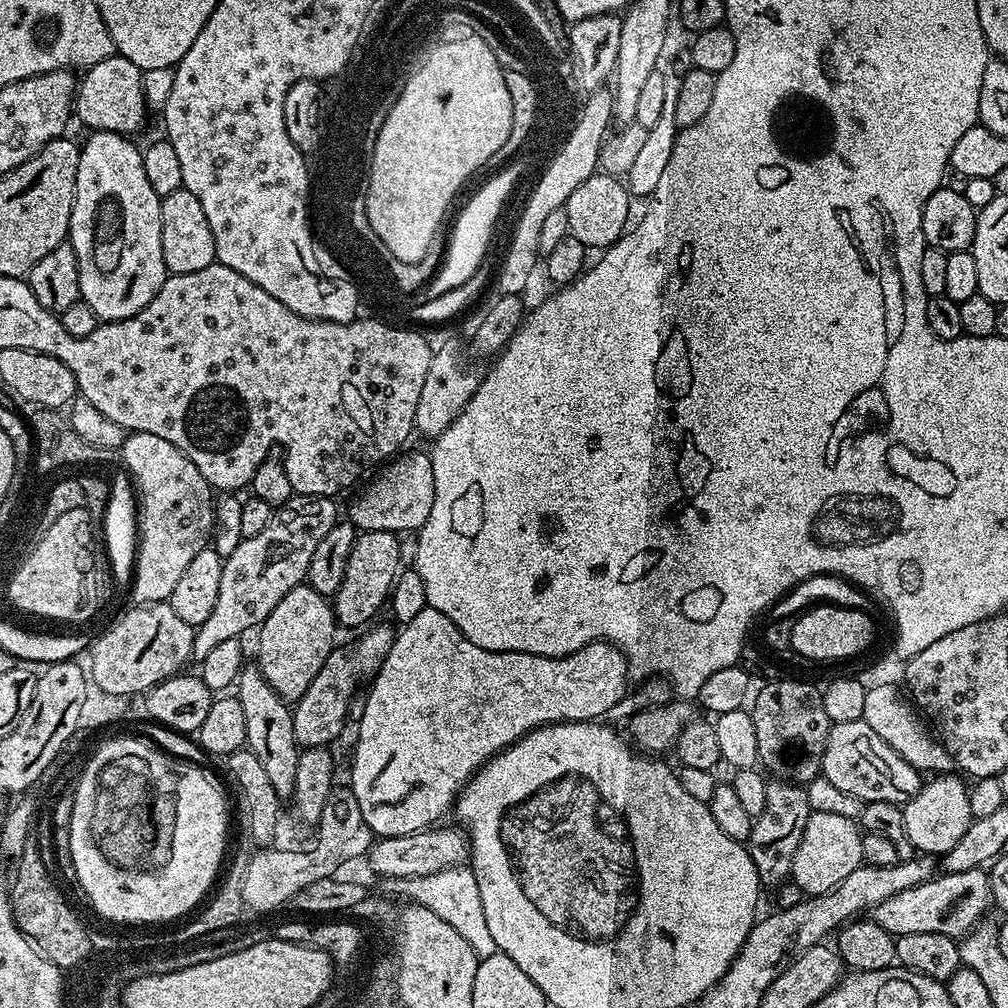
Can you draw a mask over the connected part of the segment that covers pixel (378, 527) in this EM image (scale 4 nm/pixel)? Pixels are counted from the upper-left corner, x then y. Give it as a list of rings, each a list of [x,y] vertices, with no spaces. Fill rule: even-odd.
[[[405,451],[387,461],[364,490],[351,502],[347,519],[359,531],[419,531],[434,506],[434,470],[431,455]]]

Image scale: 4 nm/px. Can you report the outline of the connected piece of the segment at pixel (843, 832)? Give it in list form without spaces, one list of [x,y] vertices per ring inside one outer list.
[[[813,812],[802,830],[802,842],[794,854],[791,883],[797,884],[805,897],[825,896],[842,878],[848,877],[864,863],[865,837],[862,829],[853,817],[833,812]]]

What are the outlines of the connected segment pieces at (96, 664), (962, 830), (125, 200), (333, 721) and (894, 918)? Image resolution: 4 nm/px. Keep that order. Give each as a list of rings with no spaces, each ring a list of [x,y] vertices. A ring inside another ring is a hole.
[[[166,602],[153,604],[151,606],[132,606],[129,612],[124,612],[100,637],[93,639],[90,645],[90,655],[92,654],[92,672],[90,668],[90,680],[93,685],[99,691],[106,694],[118,694],[119,696],[135,696],[137,694],[143,694],[148,691],[149,688],[153,688],[155,684],[159,684],[162,680],[168,680],[171,676],[177,675],[181,671],[180,668],[184,663],[189,663],[192,660],[192,637],[194,635],[193,625],[182,622],[182,618],[178,618],[178,614],[174,614],[174,610]]]
[[[936,774],[930,780],[932,781],[929,784],[927,781],[921,787],[913,800],[909,800],[907,804],[903,805],[904,835],[907,843],[909,845],[912,843],[920,851],[917,853],[943,854],[949,852],[954,846],[958,846],[962,834],[966,834],[966,830],[973,822],[968,797],[969,785],[956,774]]]
[[[92,132],[88,141],[83,141],[78,158],[78,178],[76,179],[76,193],[74,194],[74,206],[70,214],[70,226],[68,227],[68,240],[71,243],[74,254],[78,258],[78,278],[80,279],[80,300],[94,310],[97,321],[125,320],[138,315],[158,294],[166,279],[166,269],[162,258],[162,222],[160,221],[161,197],[150,186],[146,179],[146,169],[142,167],[143,151],[131,144],[127,135],[119,132]]]
[[[371,628],[361,631],[361,636],[345,648],[333,647],[326,662],[322,662],[322,670],[314,674],[314,682],[310,682],[310,686],[306,686],[306,690],[295,701],[292,708],[294,740],[301,749],[322,748],[331,745],[331,740],[339,738],[340,731],[344,728],[343,720],[348,716],[348,707],[360,684],[367,685],[382,666],[386,654],[390,654],[393,629]]]
[[[975,868],[965,872],[933,875],[931,880],[925,880],[923,884],[902,890],[902,894],[886,898],[886,902],[878,902],[878,906],[871,910],[870,918],[894,937],[937,932],[960,938],[977,927],[987,917],[984,915],[988,908],[992,907],[992,881],[989,873],[984,868]]]

